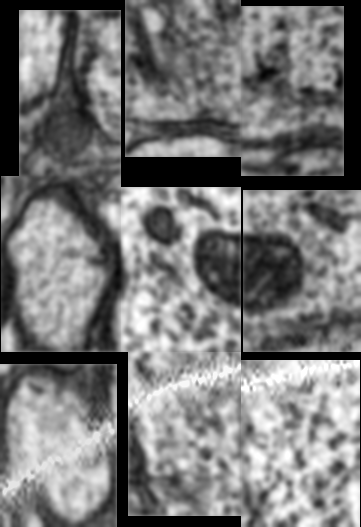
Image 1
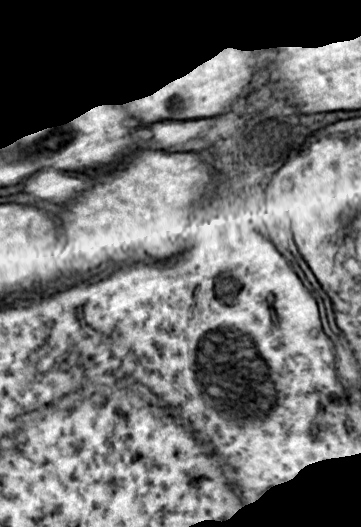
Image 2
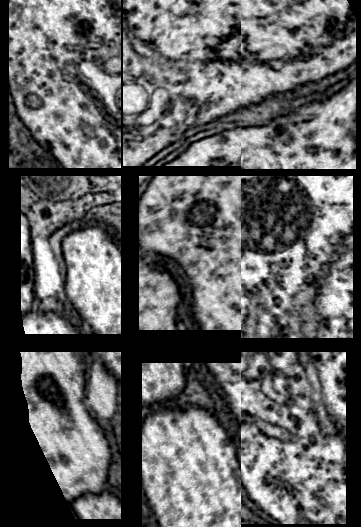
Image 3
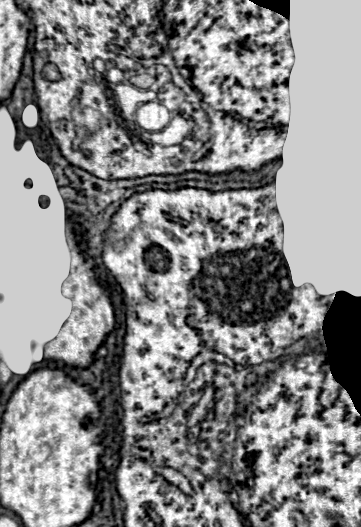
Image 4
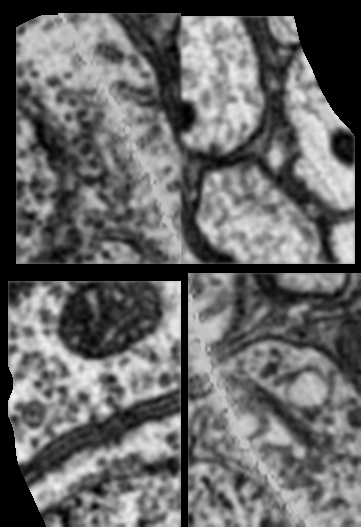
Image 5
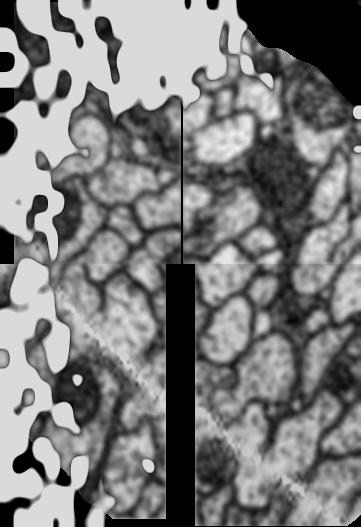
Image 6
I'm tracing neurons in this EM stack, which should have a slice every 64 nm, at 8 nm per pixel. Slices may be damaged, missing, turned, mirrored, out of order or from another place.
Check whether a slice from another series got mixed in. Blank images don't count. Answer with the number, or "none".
6

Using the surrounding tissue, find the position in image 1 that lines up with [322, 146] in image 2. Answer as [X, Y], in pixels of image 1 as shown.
[91, 78]

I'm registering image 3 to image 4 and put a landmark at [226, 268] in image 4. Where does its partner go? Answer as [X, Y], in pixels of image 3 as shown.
[248, 202]

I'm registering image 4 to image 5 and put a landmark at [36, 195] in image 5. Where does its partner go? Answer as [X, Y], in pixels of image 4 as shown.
[276, 430]

